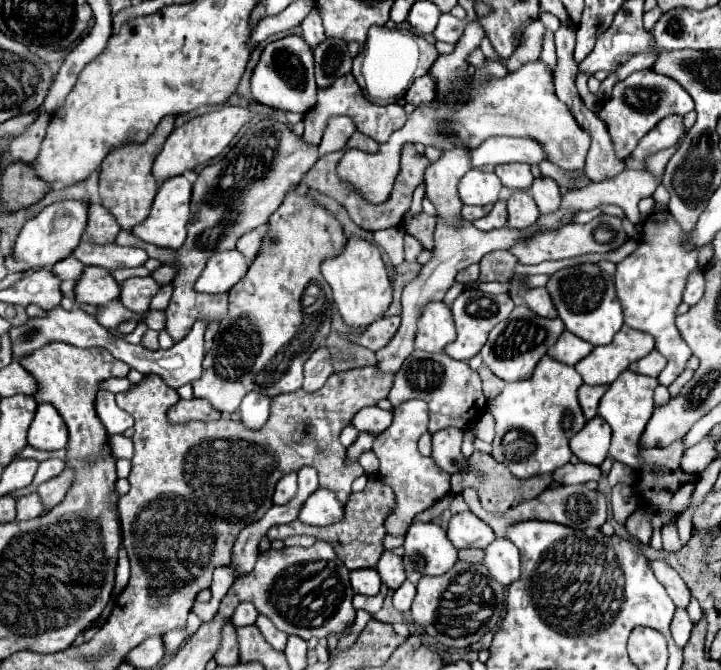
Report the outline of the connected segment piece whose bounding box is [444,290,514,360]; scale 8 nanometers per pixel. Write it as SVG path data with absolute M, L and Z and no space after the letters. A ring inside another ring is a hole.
M464 290L452 304L452 314L454 314L454 322L456 322L456 340L452 344L446 346L446 354L456 358L456 360L470 360L472 356L476 356L482 346L488 340L490 330L504 320L510 312L514 310L514 302L510 298L510 294L484 294L478 290Z

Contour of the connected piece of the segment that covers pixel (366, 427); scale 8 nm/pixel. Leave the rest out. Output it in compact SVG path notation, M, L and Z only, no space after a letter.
M366 406L366 408L358 410L356 416L352 418L352 424L360 432L374 432L374 434L384 432L390 426L390 422L392 422L392 412L382 410L378 406Z

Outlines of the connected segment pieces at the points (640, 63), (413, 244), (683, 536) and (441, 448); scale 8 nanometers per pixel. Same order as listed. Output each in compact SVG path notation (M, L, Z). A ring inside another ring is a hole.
M652 54L632 56L626 64L622 64L622 68L618 68L618 70L616 70L618 80L626 78L628 74L632 74L632 72L636 72L636 70L646 70L646 68L650 68L650 64L652 64Z
M408 232L404 234L404 252L406 252L406 262L416 262L416 258L418 258L418 254L422 252L424 248L422 248L422 244L414 238L414 236L410 236Z
M690 506L684 516L678 520L678 532L680 532L680 540L686 544L690 538L690 530L692 530L692 514L694 514L694 506Z
M442 428L432 434L432 458L448 474L464 470L466 466L466 458L460 452L462 436L464 434L458 428Z

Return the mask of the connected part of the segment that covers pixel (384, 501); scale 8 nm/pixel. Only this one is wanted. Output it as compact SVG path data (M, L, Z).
M368 478L366 488L362 492L350 496L348 510L340 522L318 528L318 526L308 526L308 524L302 524L300 520L294 520L290 524L270 528L268 540L272 542L272 540L284 540L294 534L308 534L308 536L314 536L316 540L328 542L334 548L334 552L340 556L340 560L348 566L348 570L374 568L382 556L382 538L386 534L384 516L386 516L386 512L390 512L392 506L394 506L394 492L390 492L390 488L386 488L386 484L382 484L378 478Z

